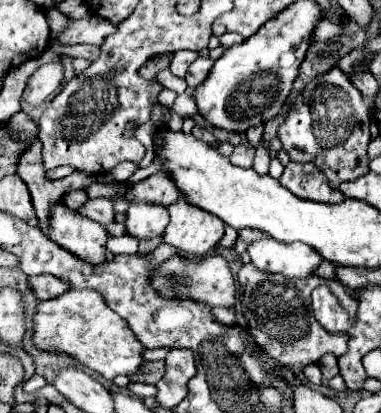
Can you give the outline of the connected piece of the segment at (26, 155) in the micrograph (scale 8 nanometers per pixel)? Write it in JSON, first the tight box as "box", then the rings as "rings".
{"box":[17,140,95,234],"rings":[[[33,140],[33,144],[27,146],[27,150],[19,154],[17,176],[27,184],[31,192],[31,200],[33,200],[39,224],[45,234],[47,234],[47,222],[49,222],[49,208],[59,200],[59,196],[69,192],[71,188],[87,188],[95,180],[93,176],[85,172],[73,172],[71,176],[63,180],[49,180],[45,176],[45,168],[41,162],[39,140]]]}

